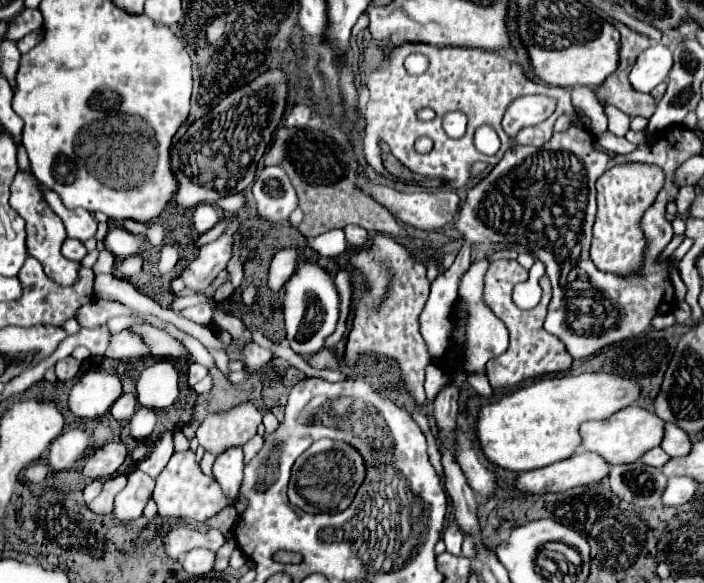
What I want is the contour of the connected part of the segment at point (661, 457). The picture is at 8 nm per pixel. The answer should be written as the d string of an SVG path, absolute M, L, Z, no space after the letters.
M652 447L650 451L646 451L644 455L642 455L642 461L646 463L646 465L652 465L652 467L662 467L664 465L664 461L668 461L670 457L660 449L660 447Z

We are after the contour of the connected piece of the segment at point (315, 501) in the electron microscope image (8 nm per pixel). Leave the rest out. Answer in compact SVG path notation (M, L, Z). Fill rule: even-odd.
M318 439L306 449L292 465L292 477L288 485L288 499L298 509L318 515L318 513L340 513L348 503L352 503L360 483L366 477L366 465L362 455L356 453L348 443L334 439Z

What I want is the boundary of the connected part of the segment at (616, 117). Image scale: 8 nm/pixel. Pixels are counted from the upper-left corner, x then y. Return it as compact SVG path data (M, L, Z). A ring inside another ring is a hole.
M604 107L606 115L608 115L608 131L618 135L618 137L624 137L630 129L630 117L624 115L622 111L616 111L616 107Z

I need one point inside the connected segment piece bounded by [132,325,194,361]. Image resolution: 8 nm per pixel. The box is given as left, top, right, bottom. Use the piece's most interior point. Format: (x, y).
(161, 344)

